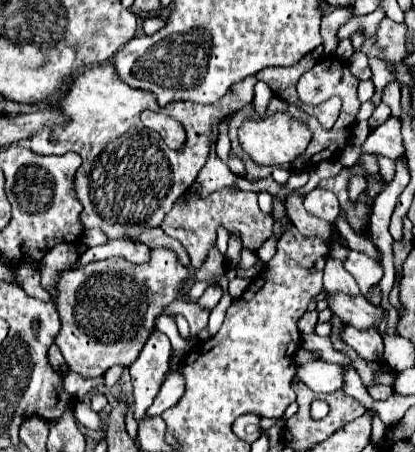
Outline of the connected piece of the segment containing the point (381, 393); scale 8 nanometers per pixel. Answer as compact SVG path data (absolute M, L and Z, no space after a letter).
M374 385L368 388L368 392L376 401L384 401L394 393L393 388L387 385Z

